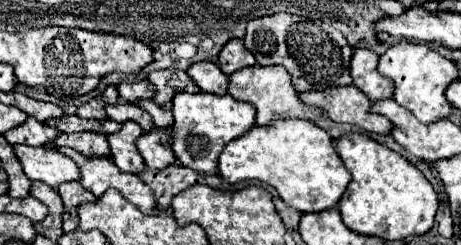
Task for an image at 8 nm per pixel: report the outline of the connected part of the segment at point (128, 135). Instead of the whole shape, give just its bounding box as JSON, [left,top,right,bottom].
[106,120,144,174]

